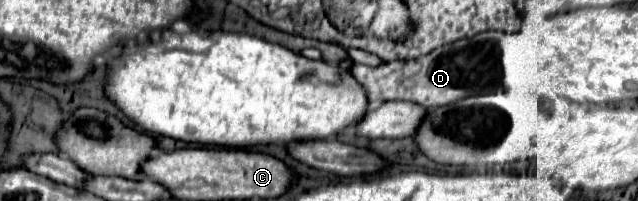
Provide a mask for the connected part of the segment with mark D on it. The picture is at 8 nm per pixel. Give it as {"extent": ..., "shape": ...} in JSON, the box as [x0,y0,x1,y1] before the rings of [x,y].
{"extent":[351,32,505,108],"shape":[[[481,32],[471,40],[457,40],[435,48],[433,52],[419,56],[419,60],[395,60],[379,66],[353,64],[351,76],[365,88],[369,106],[377,106],[383,100],[409,100],[423,108],[451,104],[463,96],[487,94],[503,86],[501,70],[501,40],[505,32]]]}

